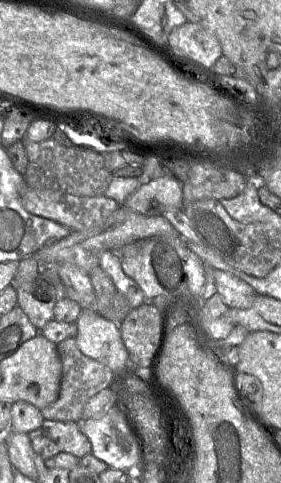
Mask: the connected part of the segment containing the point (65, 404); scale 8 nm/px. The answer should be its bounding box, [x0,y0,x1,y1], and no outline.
[41,337,118,422]

